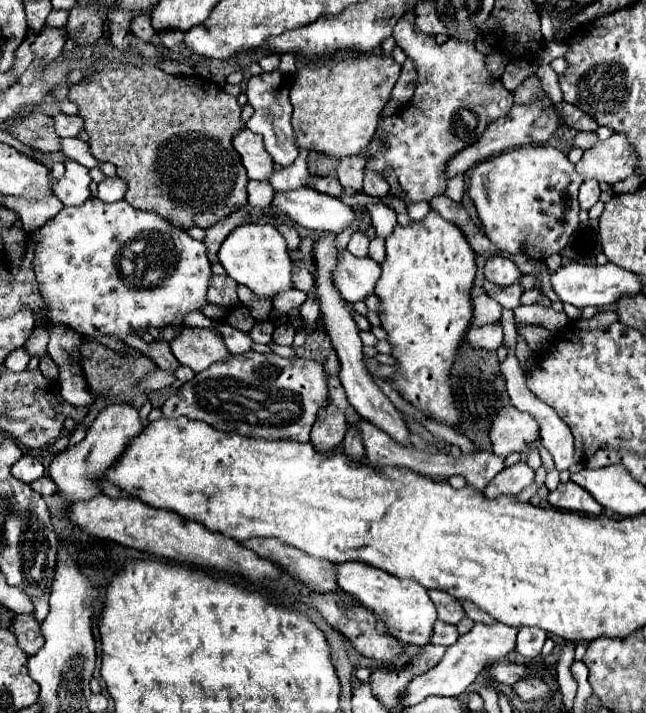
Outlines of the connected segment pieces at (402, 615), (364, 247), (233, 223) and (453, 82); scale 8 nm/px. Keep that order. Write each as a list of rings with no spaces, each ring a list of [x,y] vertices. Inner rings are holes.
[[[348,561],[342,565],[336,565],[338,585],[342,591],[356,597],[366,609],[374,611],[388,627],[390,633],[396,635],[398,641],[410,643],[410,645],[428,645],[430,635],[436,623],[436,607],[428,599],[428,591],[416,583],[414,579],[398,579],[386,571],[380,571],[372,565]]]
[[[356,231],[356,233],[352,235],[352,239],[350,239],[350,243],[348,243],[346,249],[348,249],[352,255],[356,255],[356,257],[366,257],[366,255],[368,255],[368,243],[370,243],[370,239],[368,239],[364,233]]]
[[[238,209],[236,213],[228,215],[226,219],[220,219],[214,227],[208,227],[208,229],[206,229],[206,239],[204,239],[204,243],[206,243],[208,259],[210,259],[212,263],[218,261],[216,253],[218,253],[222,241],[228,237],[228,233],[230,233],[234,227],[238,227],[238,225],[242,225],[242,223],[248,223],[248,211],[246,211],[246,209]]]
[[[412,11],[396,23],[392,37],[402,51],[414,59],[418,87],[408,105],[380,119],[376,135],[386,147],[370,157],[366,167],[382,175],[384,167],[392,167],[410,201],[430,201],[446,191],[446,163],[458,151],[476,143],[492,121],[504,117],[512,109],[514,101],[512,93],[506,91],[498,79],[490,77],[484,57],[476,51],[474,43],[460,43],[450,37],[444,45],[438,45],[434,35],[414,33],[414,29],[410,29],[410,19],[414,19]]]

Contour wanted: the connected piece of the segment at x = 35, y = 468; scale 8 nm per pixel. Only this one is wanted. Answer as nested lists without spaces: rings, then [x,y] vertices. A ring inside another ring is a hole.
[[[22,455],[22,459],[12,465],[12,475],[24,483],[32,483],[44,475],[44,467],[36,457]]]

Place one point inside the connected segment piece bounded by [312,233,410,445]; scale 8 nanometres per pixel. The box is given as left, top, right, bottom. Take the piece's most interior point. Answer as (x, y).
(369, 402)

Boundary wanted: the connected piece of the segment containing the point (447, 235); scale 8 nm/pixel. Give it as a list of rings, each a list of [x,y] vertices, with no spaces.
[[[434,209],[422,221],[410,221],[406,227],[396,225],[394,231],[386,237],[386,261],[382,263],[382,275],[376,283],[376,295],[382,301],[380,321],[388,333],[388,341],[394,347],[396,357],[396,375],[394,389],[410,401],[420,411],[426,411],[432,419],[454,425],[460,419],[460,413],[454,407],[450,391],[450,367],[460,347],[464,329],[472,319],[470,289],[476,277],[476,253],[468,245],[464,233],[450,221],[442,219]]]

